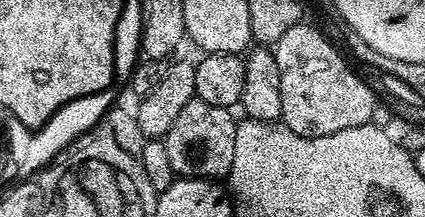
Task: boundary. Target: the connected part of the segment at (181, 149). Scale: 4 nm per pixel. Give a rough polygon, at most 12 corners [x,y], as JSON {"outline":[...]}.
{"outline":[[194,98],[163,139],[184,179],[230,176],[237,119]]}

